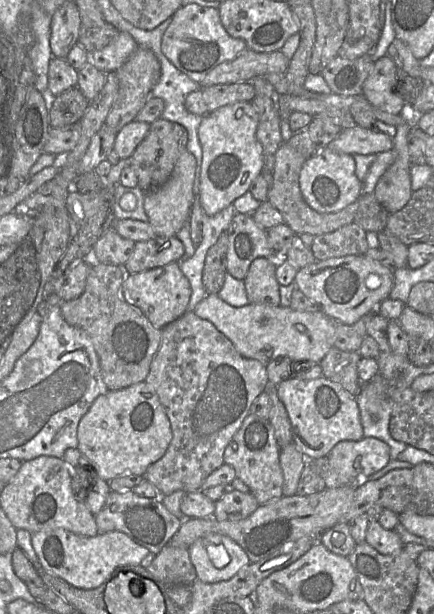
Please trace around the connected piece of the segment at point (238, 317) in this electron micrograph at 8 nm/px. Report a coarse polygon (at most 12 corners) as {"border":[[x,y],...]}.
{"border":[[207,294],[193,311],[242,356],[320,364],[335,320],[320,309]]}

